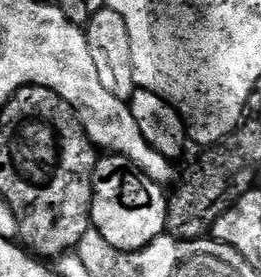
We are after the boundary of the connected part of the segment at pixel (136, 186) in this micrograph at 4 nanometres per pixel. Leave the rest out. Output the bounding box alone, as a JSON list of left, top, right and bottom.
[90,153,170,250]

